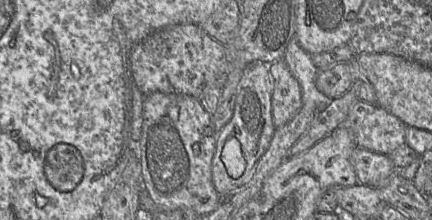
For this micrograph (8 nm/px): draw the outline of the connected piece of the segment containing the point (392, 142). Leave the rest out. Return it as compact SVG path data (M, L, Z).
M360 100L356 101L349 110L348 116L342 125L352 132L355 142L359 147L376 153L389 155L405 144L407 125L378 104L370 104Z

